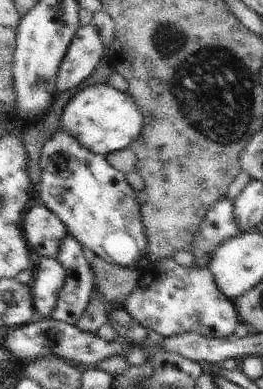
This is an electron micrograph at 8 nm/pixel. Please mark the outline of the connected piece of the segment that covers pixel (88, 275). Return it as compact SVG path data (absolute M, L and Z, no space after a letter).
M69 233L61 239L57 261L65 269L65 281L51 313L51 320L76 325L89 305L94 290L94 275L82 245Z

